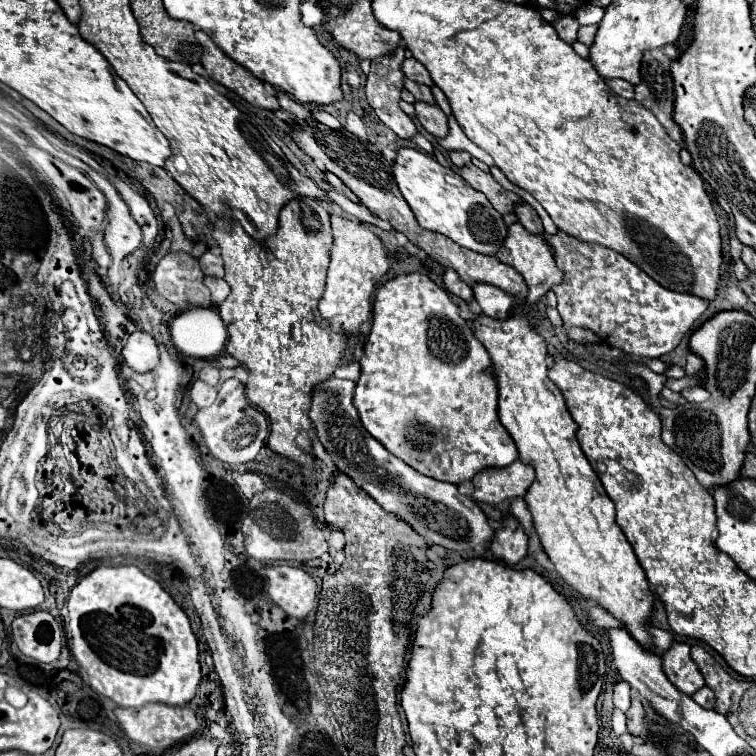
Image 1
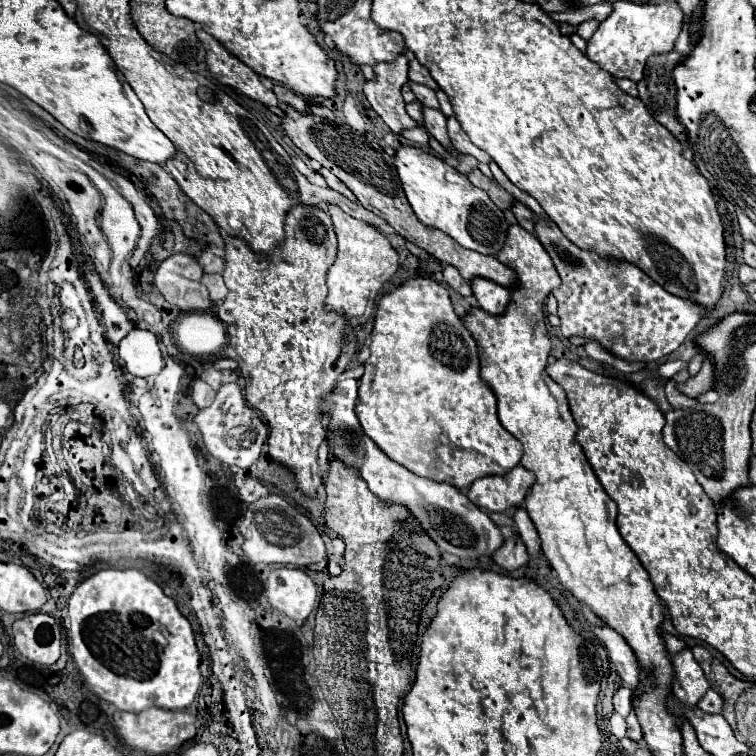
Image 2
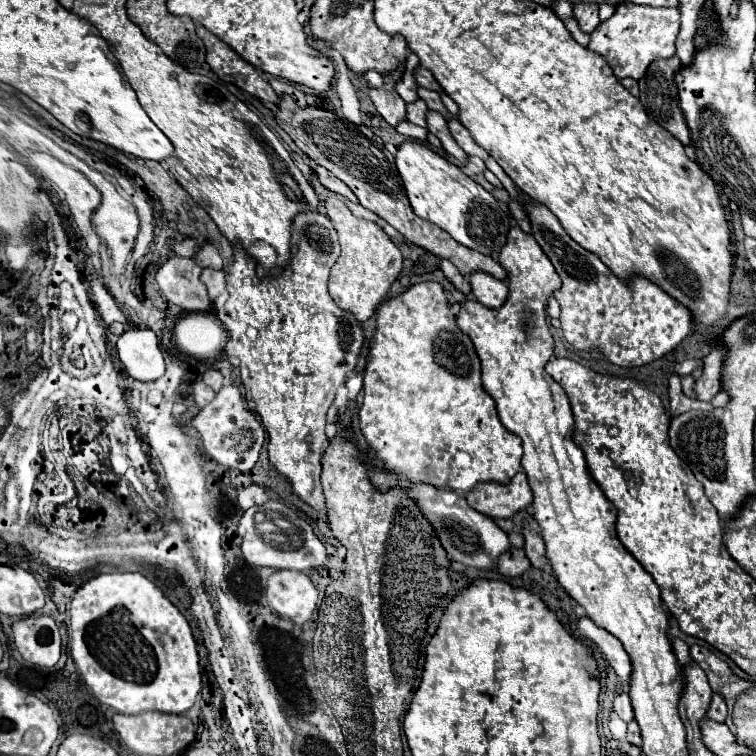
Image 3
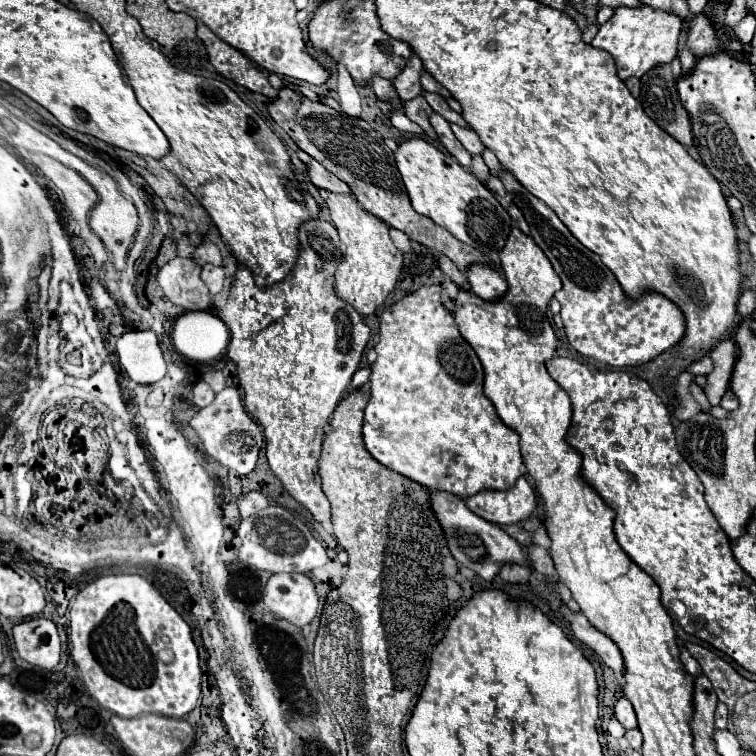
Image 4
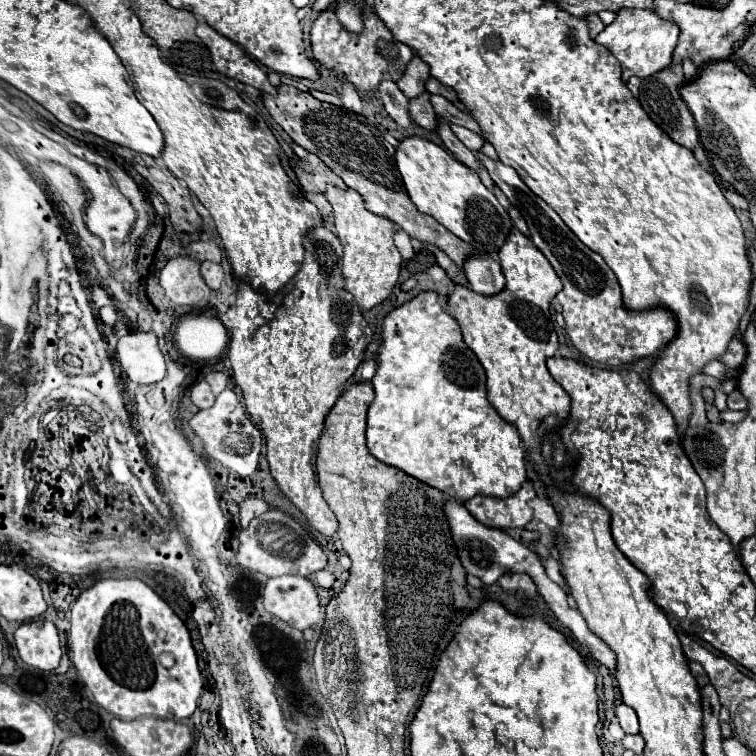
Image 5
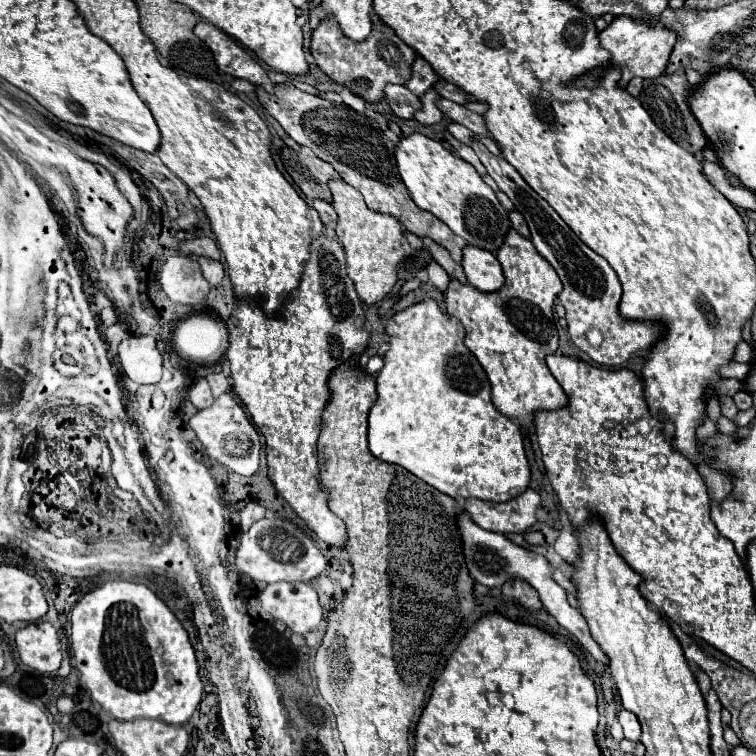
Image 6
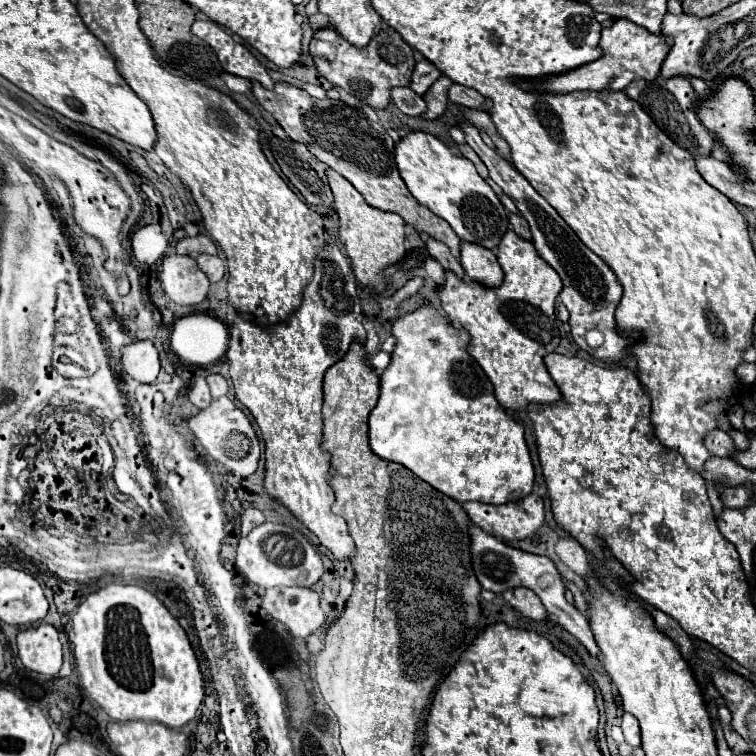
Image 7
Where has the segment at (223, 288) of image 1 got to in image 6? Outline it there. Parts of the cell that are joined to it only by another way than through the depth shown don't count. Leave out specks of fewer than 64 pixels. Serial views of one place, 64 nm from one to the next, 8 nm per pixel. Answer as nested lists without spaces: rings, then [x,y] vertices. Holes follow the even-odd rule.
[[[198,258],[198,264],[202,268],[202,274],[204,278],[210,282],[210,284],[220,284],[222,278],[224,278],[224,266],[220,260],[212,260],[212,258]]]

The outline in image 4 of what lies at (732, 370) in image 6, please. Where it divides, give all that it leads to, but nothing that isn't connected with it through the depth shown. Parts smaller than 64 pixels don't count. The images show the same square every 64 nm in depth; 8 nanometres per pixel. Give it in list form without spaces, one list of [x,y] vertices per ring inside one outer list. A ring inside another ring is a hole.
[[[704,356],[702,360],[698,360],[698,364],[694,362],[694,364],[688,368],[688,372],[692,372],[692,374],[702,374],[702,376],[710,374],[712,370],[714,370],[714,364],[712,364],[712,360],[710,360],[708,356]]]

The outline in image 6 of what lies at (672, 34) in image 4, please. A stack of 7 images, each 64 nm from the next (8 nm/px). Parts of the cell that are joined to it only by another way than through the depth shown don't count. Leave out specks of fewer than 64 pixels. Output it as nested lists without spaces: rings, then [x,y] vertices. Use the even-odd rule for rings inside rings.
[[[616,16],[612,24],[608,24],[602,32],[600,32],[600,44],[602,48],[606,48],[612,54],[610,62],[616,62],[618,68],[622,70],[622,78],[620,78],[620,88],[624,88],[632,78],[640,76],[640,78],[656,78],[660,74],[664,74],[666,64],[668,64],[668,56],[674,48],[676,42],[676,34],[668,28],[662,26],[662,22],[658,22],[656,26],[648,26],[646,22],[636,22],[630,16]]]

